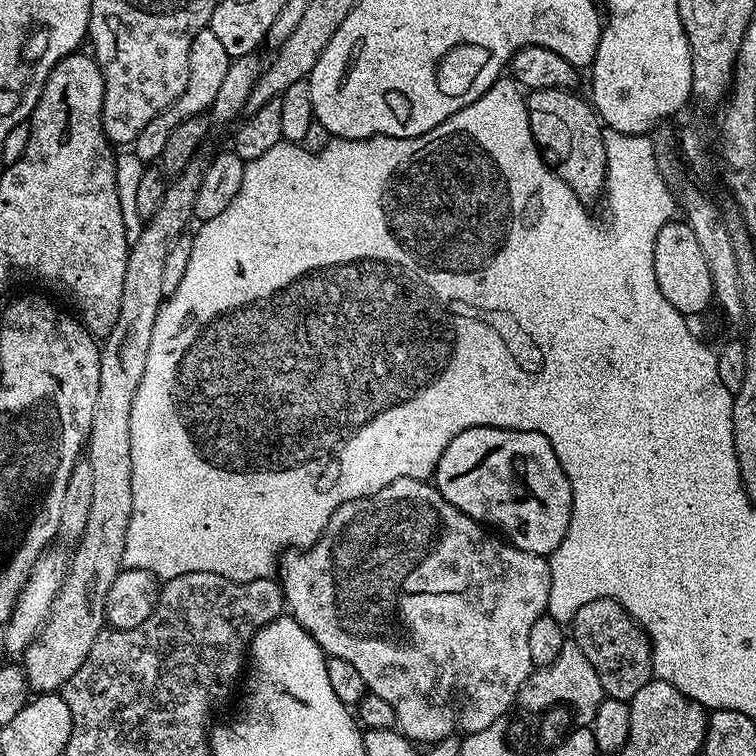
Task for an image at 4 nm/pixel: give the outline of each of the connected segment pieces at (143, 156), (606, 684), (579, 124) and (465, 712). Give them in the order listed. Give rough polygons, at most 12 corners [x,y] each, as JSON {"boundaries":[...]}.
{"boundaries":[[[211,26],[190,42],[186,90],[138,134],[159,161],[174,126],[205,115],[233,57]],[[588,600],[570,640],[605,697],[653,679],[652,641],[617,600]],[[567,88],[526,96],[534,142],[581,200],[604,192],[602,121]],[[398,478],[290,615],[431,746],[509,715],[550,566]]]}

